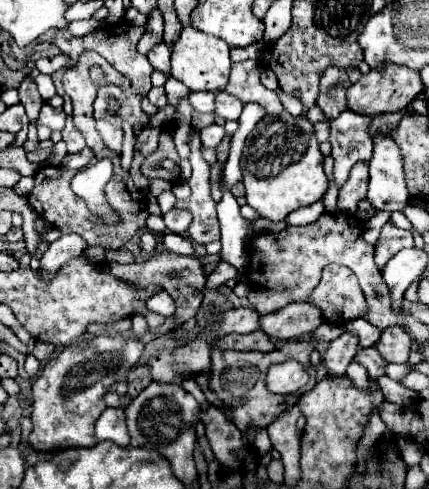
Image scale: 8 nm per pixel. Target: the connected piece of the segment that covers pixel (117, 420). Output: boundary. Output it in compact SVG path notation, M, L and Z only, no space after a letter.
M106 408L102 416L96 422L96 442L100 440L112 440L118 446L128 446L130 436L124 422L124 410L122 408Z

